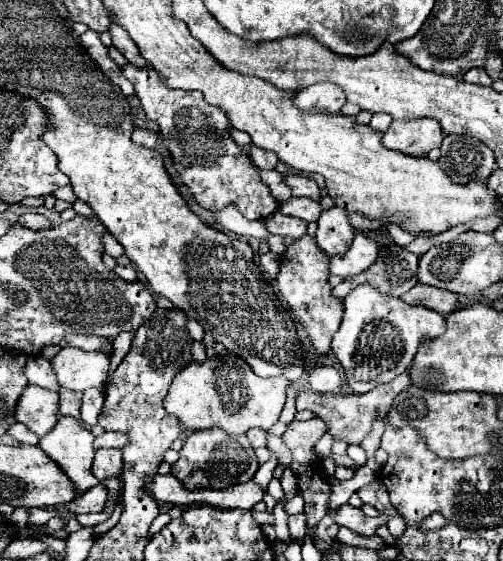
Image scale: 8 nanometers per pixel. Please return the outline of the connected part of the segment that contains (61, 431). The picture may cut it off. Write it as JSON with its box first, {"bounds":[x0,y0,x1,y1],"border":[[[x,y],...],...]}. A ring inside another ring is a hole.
{"bounds":[39,415,99,495],"border":[[[61,415],[57,425],[39,441],[39,447],[65,471],[65,475],[71,477],[79,495],[99,483],[99,479],[93,477],[93,473],[91,473],[91,463],[93,463],[93,453],[95,453],[93,439],[95,437],[91,435],[91,431],[87,431],[79,419],[69,417],[69,415]]]}

